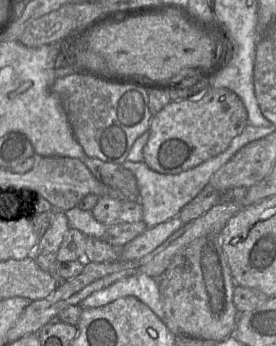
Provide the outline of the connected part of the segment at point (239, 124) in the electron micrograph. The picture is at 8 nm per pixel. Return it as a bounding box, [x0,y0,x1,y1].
[143,84,248,174]

